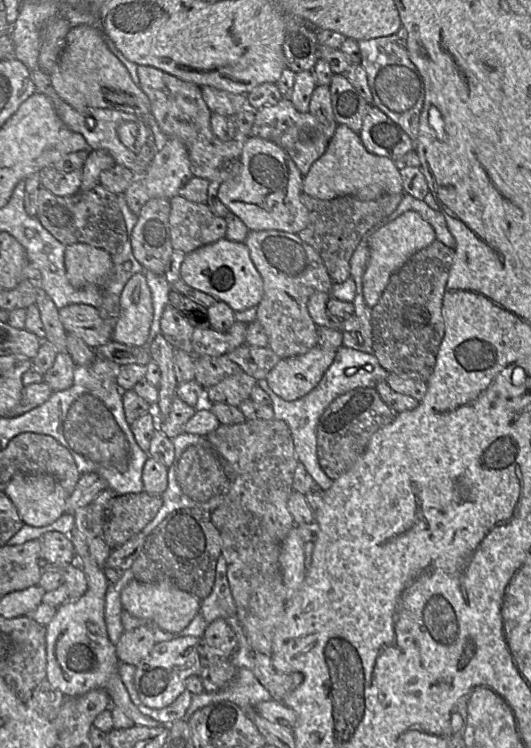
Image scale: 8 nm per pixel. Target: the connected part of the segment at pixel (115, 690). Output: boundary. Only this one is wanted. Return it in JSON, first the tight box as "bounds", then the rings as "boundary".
{"bounds":[106,671,163,727],"boundary":[[[118,671],[111,675],[106,689],[112,701],[111,706],[116,706],[121,709],[136,725],[146,727],[159,727],[163,725],[151,717],[142,714],[133,704]]]}

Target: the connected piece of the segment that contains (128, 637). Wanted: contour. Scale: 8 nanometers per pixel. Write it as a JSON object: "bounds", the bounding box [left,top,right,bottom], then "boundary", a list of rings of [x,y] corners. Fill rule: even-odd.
{"bounds":[115,625,155,664],"boundary":[[[142,625],[130,631],[124,631],[115,644],[116,655],[121,663],[139,664],[155,644],[152,630]]]}

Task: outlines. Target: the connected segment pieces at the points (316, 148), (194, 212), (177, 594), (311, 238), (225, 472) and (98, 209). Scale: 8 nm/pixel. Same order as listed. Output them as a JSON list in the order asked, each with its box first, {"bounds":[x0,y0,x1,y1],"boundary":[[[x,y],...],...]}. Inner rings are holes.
[{"bounds":[249,97,329,176],"boundary":[[[286,97],[276,105],[256,110],[249,137],[262,138],[281,147],[303,176],[309,172],[312,164],[323,155],[329,143],[317,119],[310,112],[298,111],[292,101]]]},{"bounds":[169,196,226,254],"boundary":[[[181,196],[169,200],[171,244],[185,254],[225,237],[226,220],[206,205],[191,202]]]},{"bounds":[121,578,201,633],"boundary":[[[133,578],[121,591],[123,609],[137,618],[153,621],[162,630],[170,633],[181,632],[189,625],[200,613],[201,600],[179,589],[172,581],[144,583]]]},{"bounds":[297,192,404,283],"boundary":[[[302,192],[301,201],[309,212],[309,223],[297,235],[319,253],[333,283],[343,283],[350,277],[350,258],[363,235],[390,215],[401,202],[403,195],[404,192],[383,194],[372,200],[359,200],[353,196],[322,200]]]},{"bounds":[140,432,233,535],"boundary":[[[182,432],[172,439],[175,447],[175,462],[168,467],[168,486],[161,495],[163,504],[156,516],[140,533],[149,535],[170,513],[187,508],[212,512],[220,506],[233,482],[233,473],[225,458],[210,443],[206,436]]]},{"bounds":[36,184,129,256],"boundary":[[[100,184],[92,190],[81,190],[69,197],[56,196],[42,187],[37,195],[36,208],[36,217],[44,229],[66,247],[84,243],[103,249],[113,256],[122,252],[124,243],[129,239],[117,195]]]}]

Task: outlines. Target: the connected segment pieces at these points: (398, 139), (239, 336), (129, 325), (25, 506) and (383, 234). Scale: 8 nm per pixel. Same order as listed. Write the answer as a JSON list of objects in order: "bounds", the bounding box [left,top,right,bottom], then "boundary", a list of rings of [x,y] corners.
[{"bounds":[358,105,415,161],"boundary":[[[372,105],[363,118],[362,128],[358,134],[369,152],[393,161],[415,148],[414,141],[407,133]]]},{"bounds":[191,322,248,356],"boundary":[[[235,322],[225,330],[214,330],[212,328],[195,328],[191,343],[192,355],[220,356],[227,354],[237,347],[244,345],[248,324]]]},{"bounds":[112,273,154,346],"boundary":[[[144,273],[134,274],[120,294],[120,315],[112,330],[112,340],[144,346],[154,317],[151,290]]]},{"bounds":[4,473,69,527],"boundary":[[[47,473],[16,474],[4,493],[15,505],[24,524],[42,527],[65,513],[69,494]]]},{"bounds":[362,211,436,307],"boundary":[[[406,211],[374,232],[368,240],[369,258],[362,276],[363,297],[367,306],[374,307],[386,288],[390,276],[414,253],[436,240],[433,227],[415,211]]]}]

